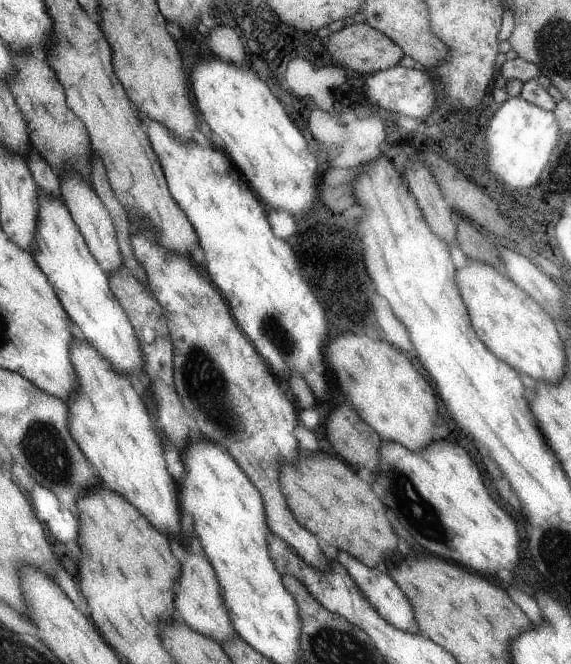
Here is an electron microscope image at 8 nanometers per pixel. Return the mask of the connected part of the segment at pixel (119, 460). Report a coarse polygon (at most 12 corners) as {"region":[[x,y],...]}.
{"region":[[74,337],[70,432],[166,536],[179,496],[137,385]]}

